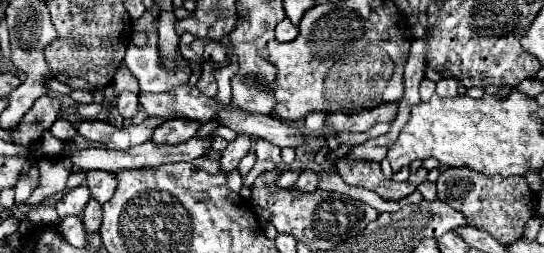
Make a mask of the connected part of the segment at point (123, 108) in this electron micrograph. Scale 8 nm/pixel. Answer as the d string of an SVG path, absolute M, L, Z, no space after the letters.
M121 91L121 93L117 95L117 109L119 109L119 113L121 113L125 119L135 117L135 113L137 113L137 109L139 109L139 97L137 97L135 93L131 93L131 91Z

